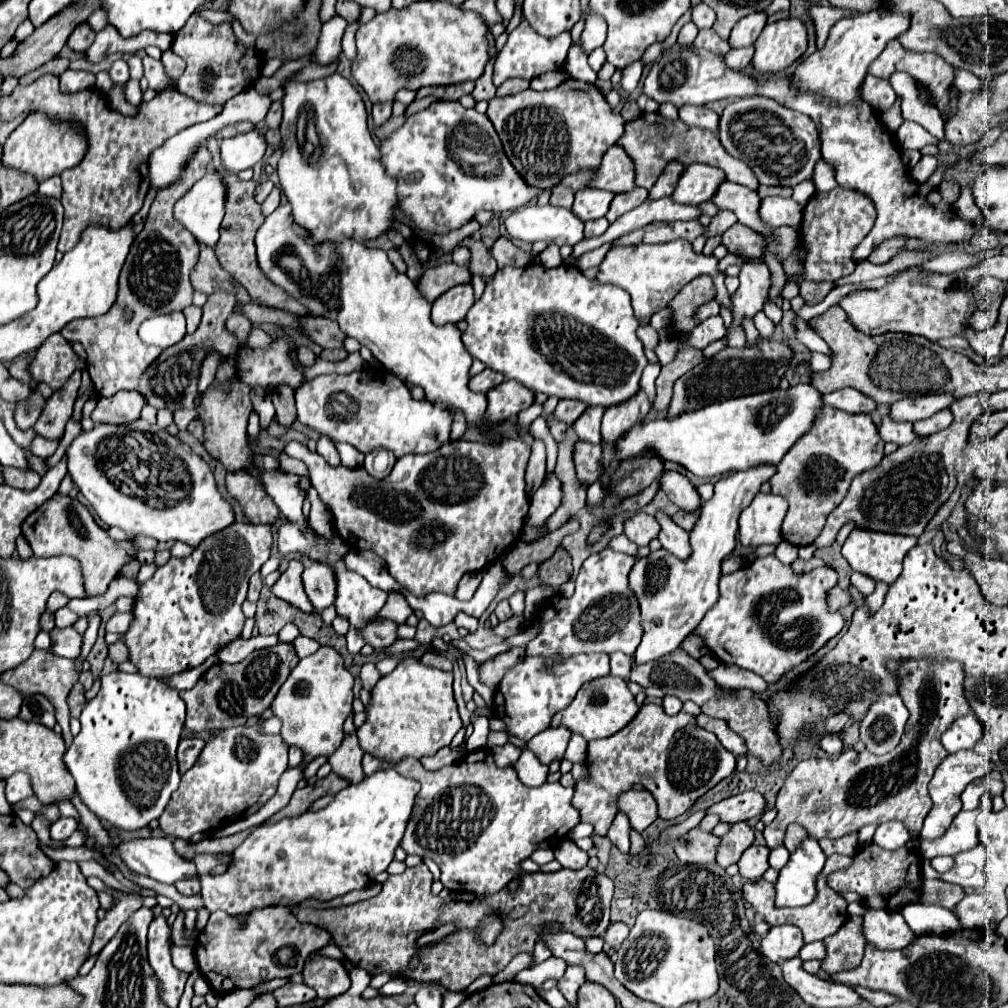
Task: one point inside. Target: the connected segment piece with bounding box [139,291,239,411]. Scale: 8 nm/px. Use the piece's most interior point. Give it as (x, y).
(172, 379)

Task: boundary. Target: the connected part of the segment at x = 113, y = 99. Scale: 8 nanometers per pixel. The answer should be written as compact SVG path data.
M114 84L107 94L107 101L112 109L119 111L123 115L135 115L137 107L129 104L124 96L124 84Z

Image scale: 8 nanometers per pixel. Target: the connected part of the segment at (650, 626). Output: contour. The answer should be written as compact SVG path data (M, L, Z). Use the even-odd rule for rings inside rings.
M759 465L721 477L715 483L713 499L703 505L701 517L691 531L691 555L687 559L677 559L661 547L659 551L651 551L647 557L635 561L633 569L629 571L629 587L637 597L643 627L641 643L633 653L635 663L655 661L675 651L681 641L701 623L705 613L717 603L721 563L737 543L737 519L759 493L761 483L769 481L773 473L775 467Z

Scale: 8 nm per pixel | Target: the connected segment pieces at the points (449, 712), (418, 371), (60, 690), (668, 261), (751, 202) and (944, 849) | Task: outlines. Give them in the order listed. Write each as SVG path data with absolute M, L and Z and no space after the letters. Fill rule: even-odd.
M405 657L395 671L381 677L371 691L369 705L365 707L367 719L357 729L359 745L389 763L399 763L405 757L421 759L435 755L441 747L449 745L455 733L461 729L461 717L453 699L453 673L427 667L419 657Z
M289 203L279 205L267 215L257 231L255 245L263 275L305 305L313 317L337 321L341 331L365 345L389 373L401 377L405 383L423 387L427 399L435 405L451 411L461 409L469 425L479 431L491 429L491 425L483 421L483 411L487 407L485 395L473 393L467 387L473 359L461 341L461 331L455 325L437 327L431 321L431 305L417 293L415 283L393 267L383 249L367 247L353 237L347 237L341 243L317 243L309 231L293 223ZM283 253L295 253L303 261L307 279L295 281L289 271L279 267L277 259Z
M49 649L45 651L35 651L29 661L25 661L23 665L19 665L17 669L9 669L1 675L1 681L13 689L17 689L19 693L23 695L29 695L29 693L43 693L47 695L55 709L57 709L57 723L63 727L63 739L65 739L65 747L69 749L69 743L73 741L73 735L69 731L69 721L71 721L71 715L69 715L69 705L67 705L67 695L71 691L71 687L79 681L79 671L77 671L77 659L67 659L67 657L57 657L55 653L51 653Z
M677 239L671 243L661 245L633 245L633 247L611 247L599 265L597 281L599 283L611 283L625 289L633 299L635 317L641 325L649 325L649 319L653 313L661 311L671 303L671 299L695 277L699 275L711 275L716 289L715 299L720 305L731 310L730 295L725 287L725 275L719 271L719 259L713 255L695 253L691 249L689 241Z
M723 181L719 187L717 187L717 193L713 195L713 203L719 207L719 209L729 209L737 215L737 219L763 233L767 237L767 241L771 241L771 229L761 225L759 217L757 217L757 205L761 203L757 191L745 187L745 185L739 185L739 183L731 183L731 181Z
M959 811L943 837L939 837L937 841L921 843L921 853L923 845L925 845L925 855L949 855L949 857L955 857L963 851L977 847L979 837L975 827L975 817L977 811Z

